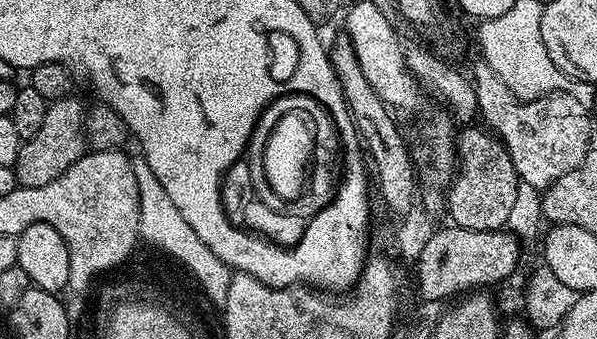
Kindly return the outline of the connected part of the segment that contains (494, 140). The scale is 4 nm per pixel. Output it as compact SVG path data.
M462 128L455 137L455 172L451 178L453 186L449 193L447 189L448 220L467 231L504 230L515 204L518 175L500 138L488 128L473 128Z

